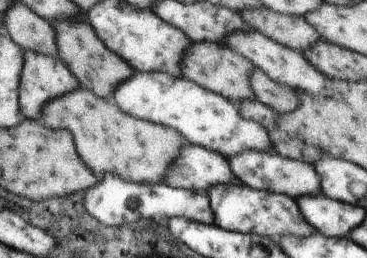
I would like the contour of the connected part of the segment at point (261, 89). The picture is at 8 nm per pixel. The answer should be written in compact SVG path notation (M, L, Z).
M253 68L250 72L250 78L253 79L255 100L265 103L279 115L294 112L300 106L300 98L296 94L296 89L273 82L260 68Z

